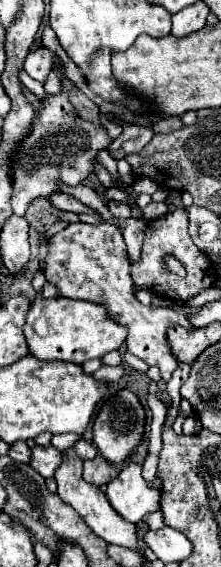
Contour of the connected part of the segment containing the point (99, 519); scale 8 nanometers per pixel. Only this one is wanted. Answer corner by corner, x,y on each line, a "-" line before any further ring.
65,450
63,452
63,462
61,466
55,470
55,480
57,480
57,494
59,498
69,504
81,518
83,522
99,536
103,538
107,544
119,544
119,546
127,546
131,550
137,550
137,530
135,524
119,518
119,514
115,514
113,506
107,502
107,496
101,492
101,488
97,488
95,484
87,484
83,480
83,460
75,454
75,450

